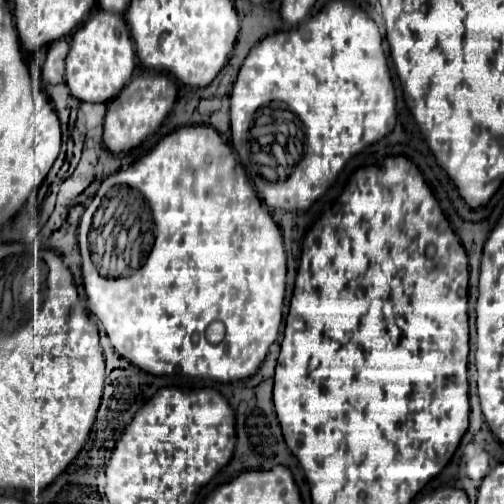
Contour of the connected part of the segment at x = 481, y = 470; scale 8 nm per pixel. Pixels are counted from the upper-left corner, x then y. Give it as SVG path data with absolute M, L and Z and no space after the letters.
M480 452L478 456L470 458L468 464L466 464L466 474L470 480L474 482L480 482L488 472L490 472L490 464L488 464L490 456L486 452Z

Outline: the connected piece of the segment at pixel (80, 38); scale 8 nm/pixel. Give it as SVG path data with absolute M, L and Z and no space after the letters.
M98 10L72 36L66 62L66 86L80 102L110 102L132 78L134 66L134 44L122 14L108 14L106 10Z

